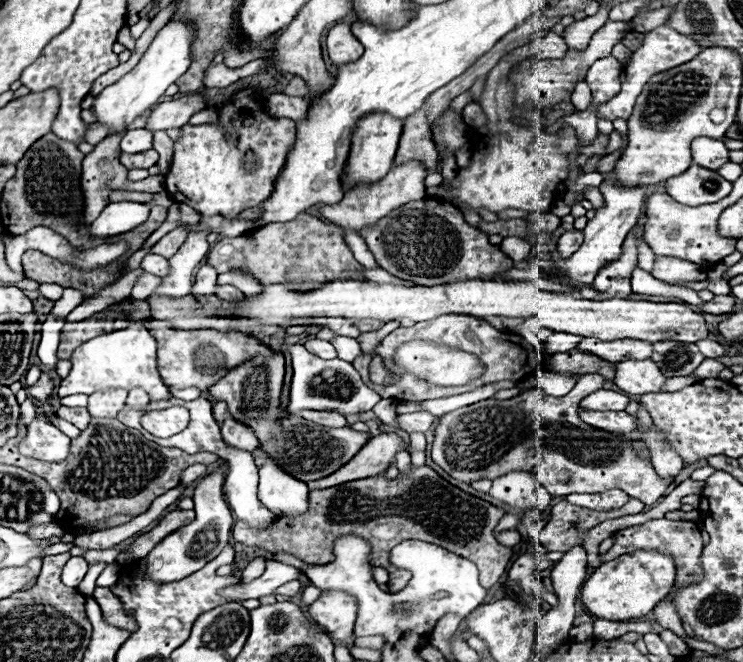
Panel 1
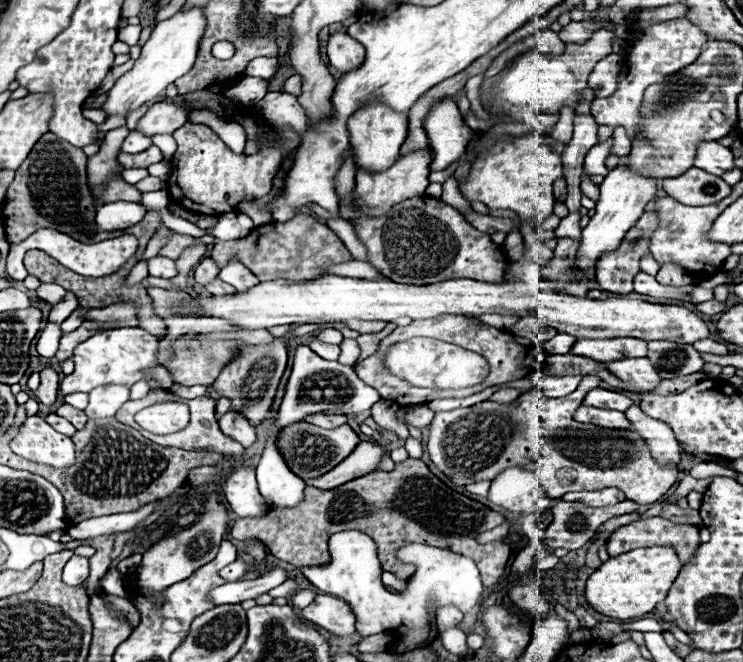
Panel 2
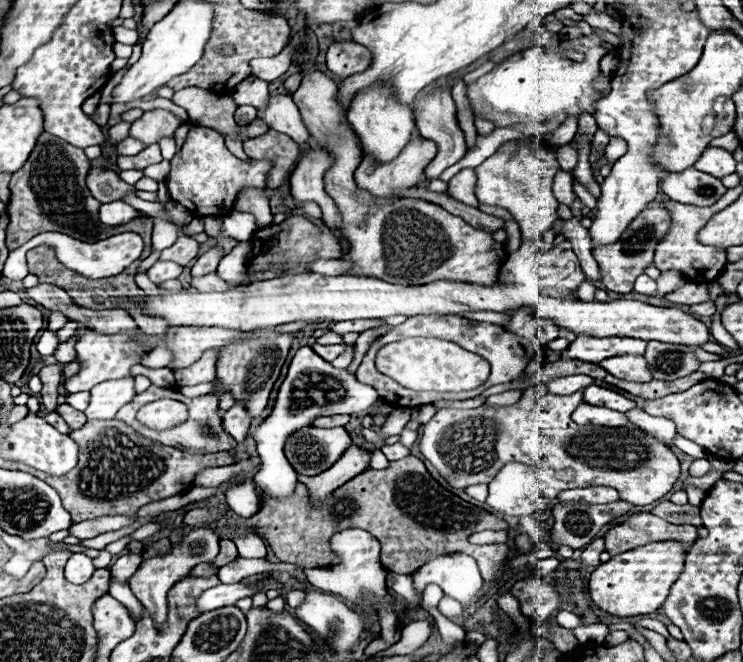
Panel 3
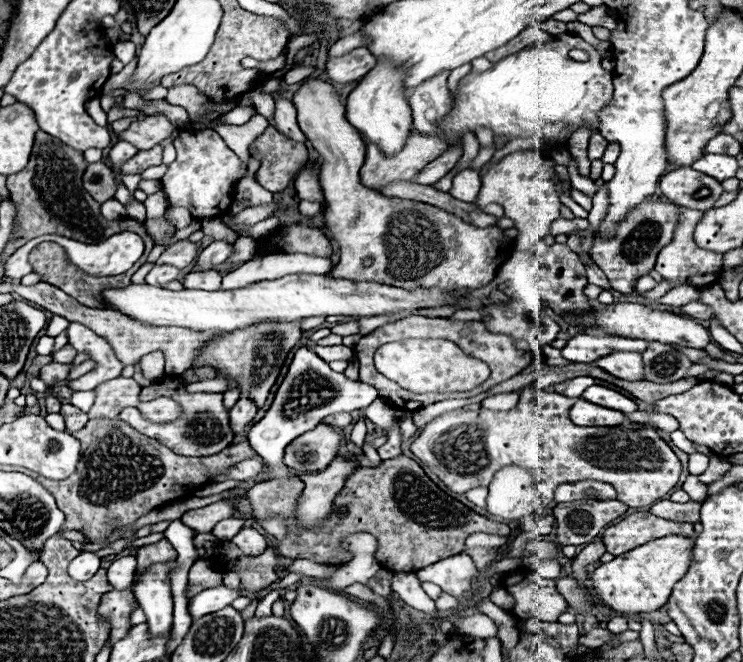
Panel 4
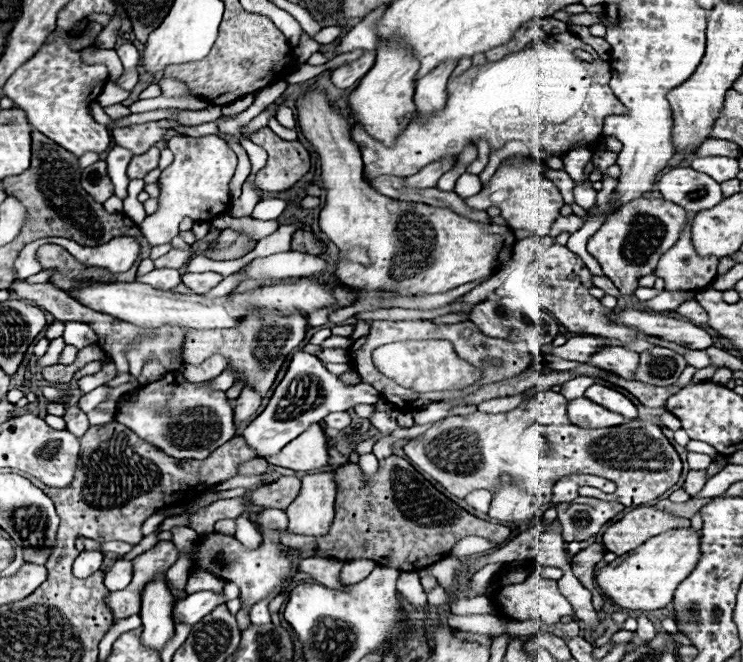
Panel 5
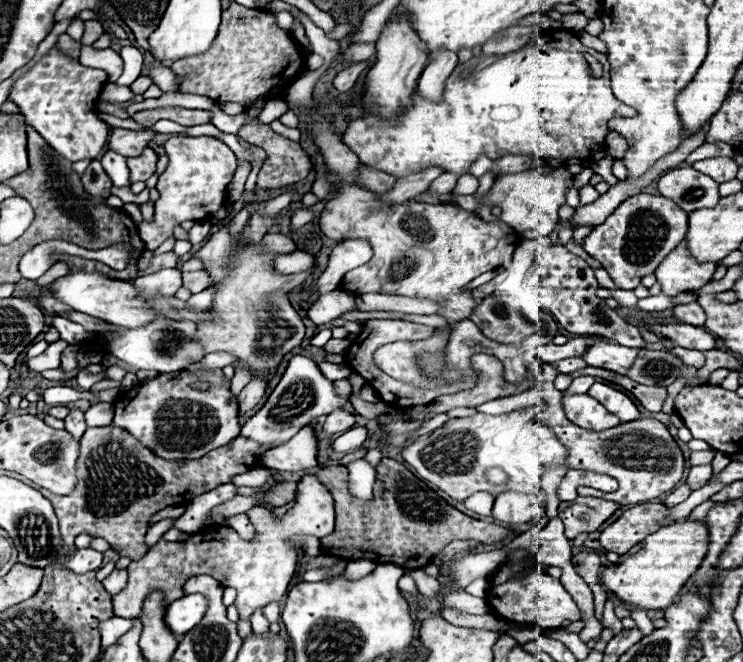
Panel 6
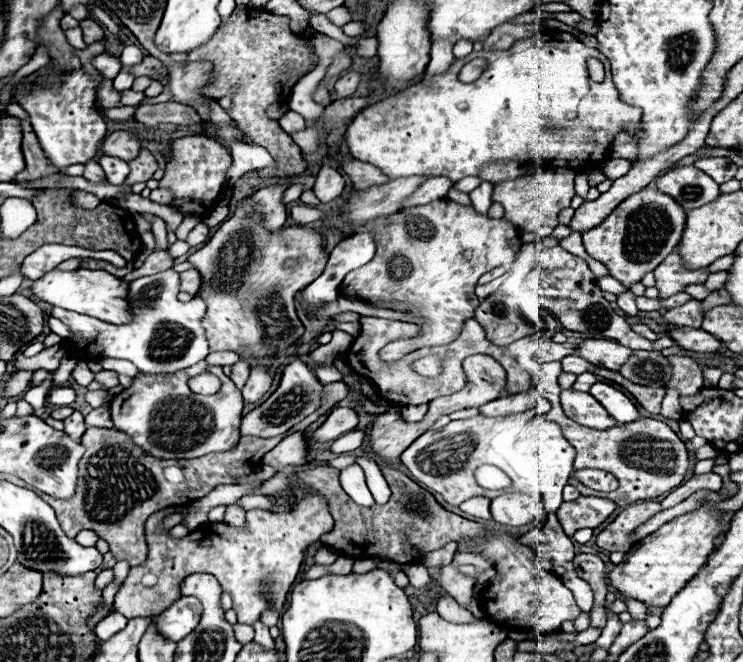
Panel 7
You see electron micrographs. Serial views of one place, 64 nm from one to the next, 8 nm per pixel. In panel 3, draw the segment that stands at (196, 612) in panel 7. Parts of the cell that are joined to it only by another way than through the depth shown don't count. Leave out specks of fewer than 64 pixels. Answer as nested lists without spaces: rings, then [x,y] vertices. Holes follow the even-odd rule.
[[[218,584],[206,592],[200,594],[196,606],[200,610],[200,614],[210,612],[210,610],[218,610],[224,606],[234,606],[240,598],[246,596],[254,596],[256,592],[260,592],[258,586],[250,586],[250,584]]]

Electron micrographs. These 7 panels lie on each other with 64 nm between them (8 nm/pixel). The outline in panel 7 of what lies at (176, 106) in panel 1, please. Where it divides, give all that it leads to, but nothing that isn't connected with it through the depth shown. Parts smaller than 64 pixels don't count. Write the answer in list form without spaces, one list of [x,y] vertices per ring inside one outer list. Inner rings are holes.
[[[112,132],[104,142],[102,142],[102,152],[104,156],[114,156],[124,162],[134,160],[142,150],[142,140],[130,132]]]

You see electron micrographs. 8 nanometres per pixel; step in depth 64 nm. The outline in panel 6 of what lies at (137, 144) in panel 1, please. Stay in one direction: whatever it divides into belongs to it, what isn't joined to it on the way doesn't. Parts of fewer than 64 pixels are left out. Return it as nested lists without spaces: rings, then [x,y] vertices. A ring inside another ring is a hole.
[[[106,152],[102,158],[102,168],[106,170],[106,174],[110,176],[112,184],[114,186],[128,186],[128,166],[126,166],[126,160],[124,156],[116,154],[116,152]]]

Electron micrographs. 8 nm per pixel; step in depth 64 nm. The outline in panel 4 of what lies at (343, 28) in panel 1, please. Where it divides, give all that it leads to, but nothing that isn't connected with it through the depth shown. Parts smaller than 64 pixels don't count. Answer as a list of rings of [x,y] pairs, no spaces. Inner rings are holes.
[[[356,48],[346,56],[330,58],[326,64],[326,70],[328,70],[328,76],[336,84],[346,86],[346,84],[358,80],[360,76],[368,74],[374,66],[376,66],[376,56],[372,56],[372,52],[368,48]]]

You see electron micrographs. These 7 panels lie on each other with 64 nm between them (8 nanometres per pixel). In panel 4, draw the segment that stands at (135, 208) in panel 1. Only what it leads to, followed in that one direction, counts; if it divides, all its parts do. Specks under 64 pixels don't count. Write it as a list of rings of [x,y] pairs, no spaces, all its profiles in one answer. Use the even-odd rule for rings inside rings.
[[[116,198],[104,202],[104,204],[102,204],[102,212],[104,212],[104,218],[106,218],[106,220],[126,218],[126,208],[124,208],[124,204],[120,204]]]

